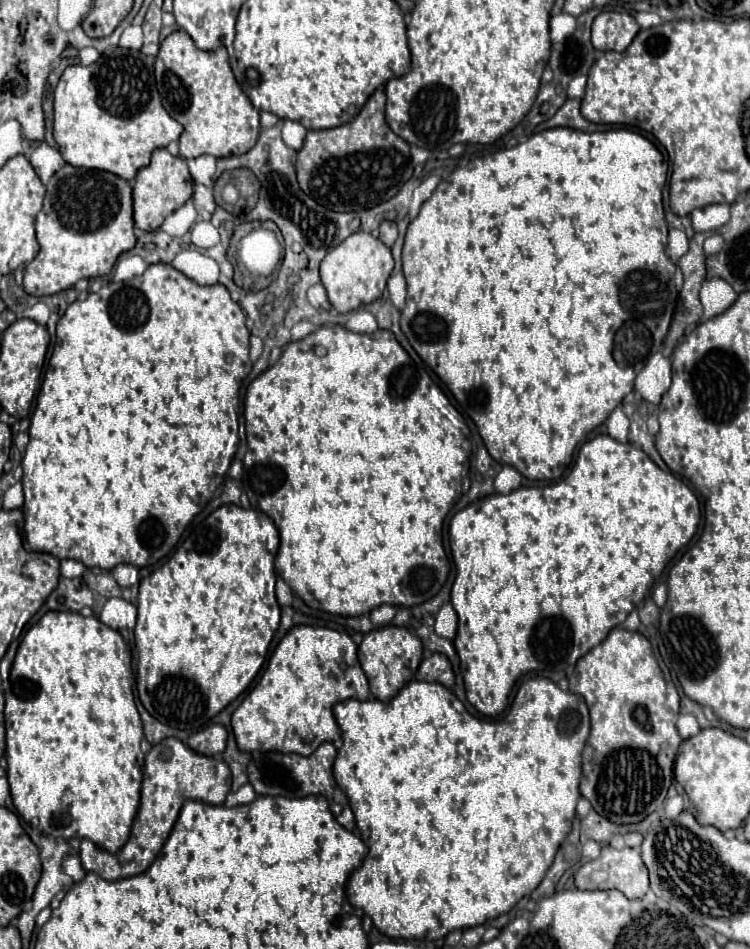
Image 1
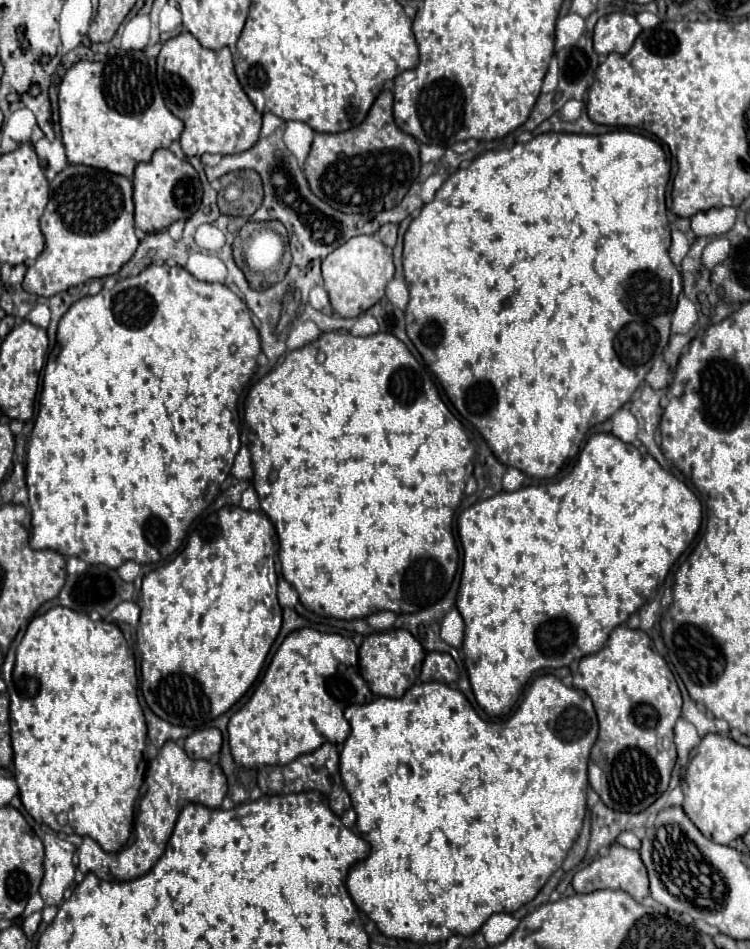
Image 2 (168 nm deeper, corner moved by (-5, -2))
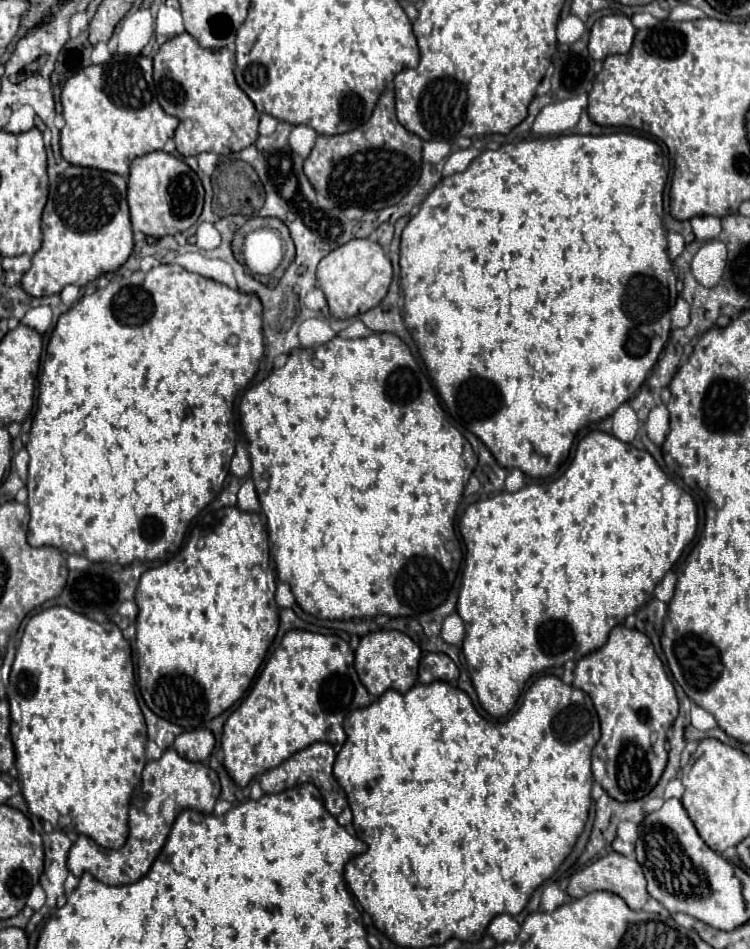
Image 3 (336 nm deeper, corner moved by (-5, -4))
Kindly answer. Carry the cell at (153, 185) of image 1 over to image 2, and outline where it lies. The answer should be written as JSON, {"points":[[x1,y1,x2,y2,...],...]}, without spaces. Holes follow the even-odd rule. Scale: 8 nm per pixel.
{"points":[[157,149,147,163,135,167,133,179,133,203,135,203,135,227,153,233,167,229,173,221,187,221,201,207,201,181,197,171,187,159,177,159,169,149]]}

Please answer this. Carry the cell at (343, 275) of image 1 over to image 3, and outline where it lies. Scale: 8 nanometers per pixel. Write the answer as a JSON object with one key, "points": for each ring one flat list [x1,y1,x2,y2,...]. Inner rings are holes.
{"points":[[351,239,343,247,331,251,321,259,317,267,319,289,325,293,329,311,337,319,349,319,361,315,381,303,391,285,391,259,385,255,383,247,371,239]]}

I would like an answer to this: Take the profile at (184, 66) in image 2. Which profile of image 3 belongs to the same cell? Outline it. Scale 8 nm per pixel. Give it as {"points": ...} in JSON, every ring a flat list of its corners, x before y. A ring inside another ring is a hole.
{"points":[[181,33,161,45,157,55,153,57,153,67,155,67,153,77,155,77,155,87,157,87,157,99,165,113,179,119,179,127,175,129,173,139,177,143,177,151,183,157,199,155,203,151,229,155,229,153,241,151,241,149,249,147,251,143,255,143,255,139,259,137,259,133,257,133,259,113,257,113,255,105,251,103,251,99,237,85,233,72,235,57,226,47,203,49,189,33]]}

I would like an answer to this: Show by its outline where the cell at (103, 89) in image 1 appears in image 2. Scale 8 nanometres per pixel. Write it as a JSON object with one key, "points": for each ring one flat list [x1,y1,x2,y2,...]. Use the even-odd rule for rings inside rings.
{"points":[[117,51,105,61,79,61,63,77,59,85,59,115,61,115,61,137,67,145,69,163,89,165,97,169,107,169,111,173,133,179,133,169,137,163,149,161,153,151,169,147,179,139,183,131,183,121,175,117,157,87,155,79,155,59,149,59,143,51]]}

